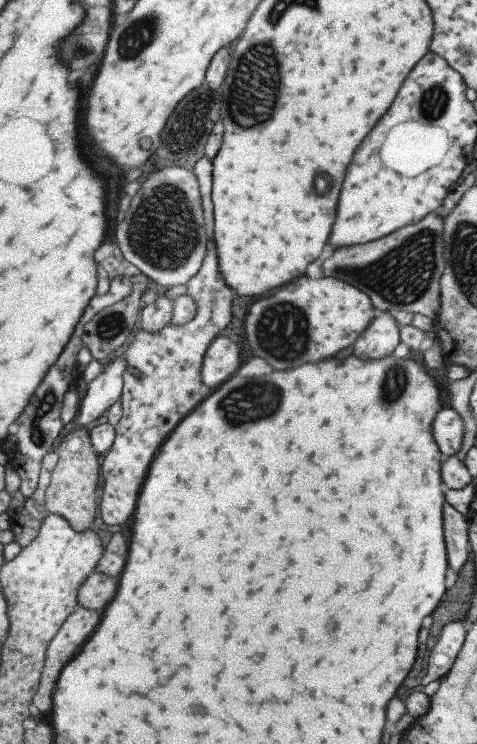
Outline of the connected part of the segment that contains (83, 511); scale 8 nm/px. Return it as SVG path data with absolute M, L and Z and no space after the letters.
M79 427L75 431L66 431L57 445L60 461L53 471L51 484L46 490L46 507L49 514L67 517L79 532L91 529L97 518L97 508L100 508L97 488L103 468L93 445L87 428Z

